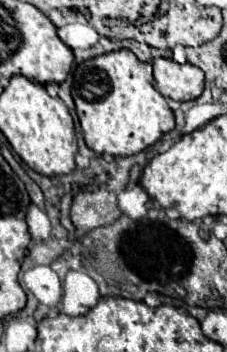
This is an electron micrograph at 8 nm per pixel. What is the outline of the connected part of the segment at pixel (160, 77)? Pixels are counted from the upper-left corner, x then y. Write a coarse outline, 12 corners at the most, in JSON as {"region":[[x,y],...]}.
{"region":[[172,58],[154,62],[156,90],[178,102],[196,100],[204,72]]}

